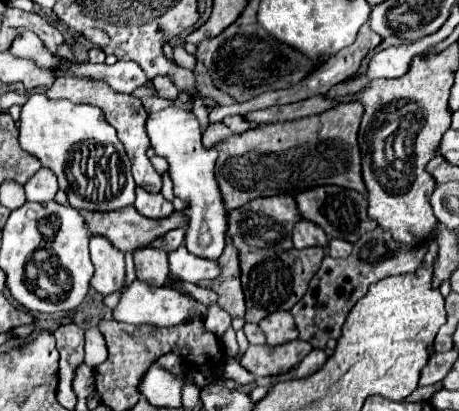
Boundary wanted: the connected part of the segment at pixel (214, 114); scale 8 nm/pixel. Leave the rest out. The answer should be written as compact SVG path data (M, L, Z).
M364 24L364 26L358 30L358 38L356 38L356 42L354 42L350 48L344 48L344 50L340 50L338 54L334 54L332 58L328 58L328 60L326 60L326 62L324 62L324 64L322 64L316 72L308 74L302 82L294 84L294 86L292 86L292 88L288 88L288 90L276 90L276 92L258 94L258 96L254 96L254 98L250 98L250 100L246 100L246 102L242 102L242 104L216 106L216 108L212 108L212 110L210 110L208 118L210 118L210 122L222 122L222 118L224 118L224 116L230 116L230 114L246 116L248 112L262 110L262 108L268 108L268 106L274 106L274 104L292 104L292 102L306 100L306 98L312 98L312 96L318 96L318 94L326 94L326 92L330 90L330 86L334 86L334 84L338 84L338 82L346 80L348 76L354 76L354 74L356 74L356 70L360 68L362 60L366 58L366 54L368 54L368 52L372 52L372 50L374 50L380 42L382 42L382 38L380 38L376 32L372 32L368 24Z

